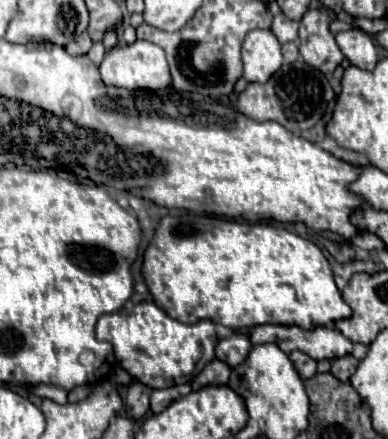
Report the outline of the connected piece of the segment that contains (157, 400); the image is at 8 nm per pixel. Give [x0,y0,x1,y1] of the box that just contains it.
[150,386,180,414]

